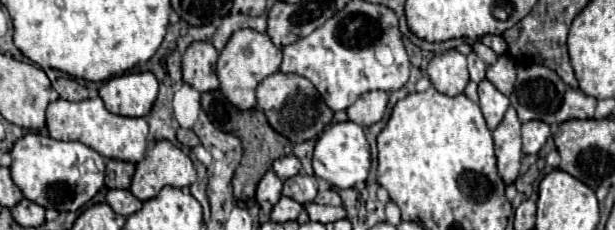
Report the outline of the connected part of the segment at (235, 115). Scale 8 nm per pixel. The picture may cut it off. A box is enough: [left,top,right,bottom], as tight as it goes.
[201,91,291,207]

